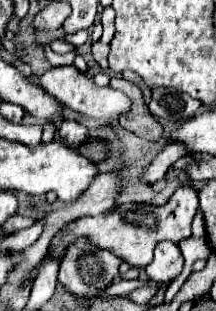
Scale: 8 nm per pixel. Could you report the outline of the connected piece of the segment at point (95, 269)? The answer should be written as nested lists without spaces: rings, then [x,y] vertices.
[[[78,239],[68,245],[60,263],[58,283],[72,295],[96,295],[118,277],[120,259],[108,249],[98,249],[92,241]]]

